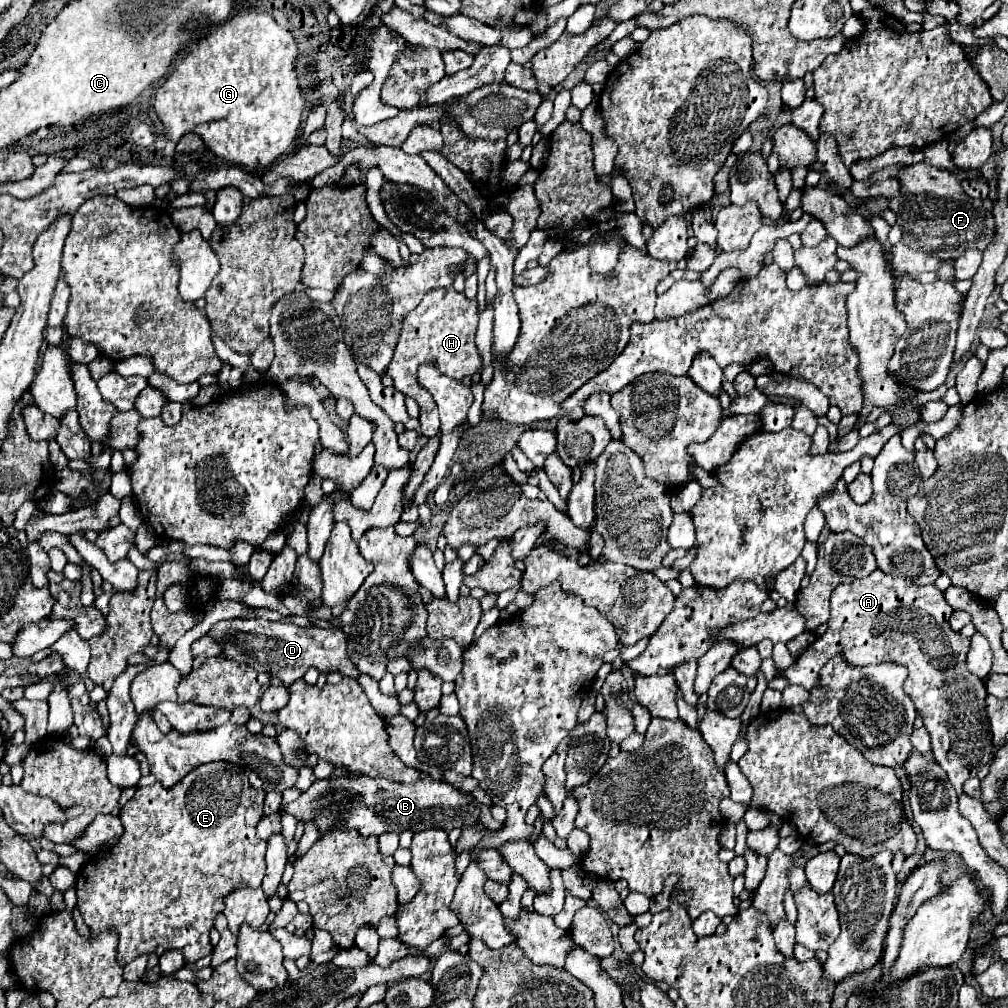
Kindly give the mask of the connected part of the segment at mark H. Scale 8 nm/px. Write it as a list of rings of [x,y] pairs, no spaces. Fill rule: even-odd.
[[[440,287],[426,293],[420,305],[404,319],[402,335],[386,373],[392,377],[398,391],[402,391],[406,397],[412,397],[420,405],[420,433],[426,437],[440,433],[440,419],[430,391],[418,383],[418,367],[422,363],[434,363],[434,367],[450,379],[464,379],[482,373],[482,355],[474,341],[478,319],[476,298],[468,299],[464,293],[458,293],[452,287]]]

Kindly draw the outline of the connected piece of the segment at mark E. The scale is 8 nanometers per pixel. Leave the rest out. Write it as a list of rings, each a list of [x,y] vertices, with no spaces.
[[[214,761],[214,763],[208,763],[208,765],[200,765],[170,789],[162,787],[160,783],[154,783],[152,787],[138,787],[136,789],[134,797],[120,809],[120,819],[122,819],[122,823],[126,827],[126,835],[122,835],[122,839],[114,847],[108,847],[104,851],[98,851],[92,857],[88,857],[86,863],[82,865],[82,871],[78,873],[78,879],[76,879],[78,909],[80,909],[80,915],[82,915],[84,923],[90,927],[92,935],[100,935],[104,929],[112,929],[112,931],[118,933],[118,965],[124,967],[126,963],[130,963],[134,957],[138,957],[142,953],[152,954],[159,945],[166,951],[170,951],[170,949],[180,951],[182,957],[184,957],[184,963],[194,963],[194,961],[202,959],[202,957],[210,955],[212,947],[210,947],[208,931],[212,929],[216,913],[222,911],[224,899],[238,887],[258,889],[262,879],[264,879],[266,841],[260,841],[256,837],[256,825],[264,817],[264,813],[262,813],[264,795],[266,795],[264,791],[252,789],[244,769],[234,765],[234,763],[230,763],[230,761]]]

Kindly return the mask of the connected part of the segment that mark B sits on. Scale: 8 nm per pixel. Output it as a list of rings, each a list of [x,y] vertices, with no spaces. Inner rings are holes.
[[[326,777],[316,779],[308,791],[300,793],[300,799],[286,803],[280,807],[280,813],[294,815],[302,819],[304,825],[316,819],[320,837],[336,831],[336,829],[356,829],[360,837],[380,837],[382,833],[402,833],[402,831],[426,831],[426,829],[442,829],[450,833],[462,825],[470,825],[478,821],[476,807],[462,797],[454,787],[434,779],[420,779],[412,785],[400,785],[388,779],[372,779],[372,777]]]

